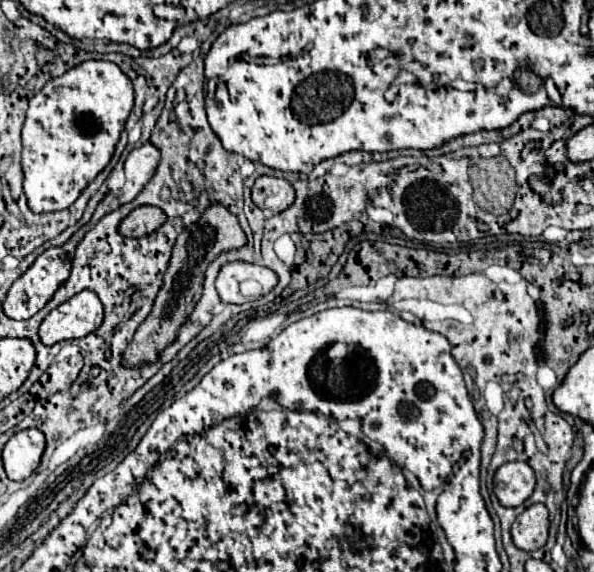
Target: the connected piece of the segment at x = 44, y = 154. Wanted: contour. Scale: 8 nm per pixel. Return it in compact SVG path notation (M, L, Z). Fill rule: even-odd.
M86 60L46 82L46 86L30 100L22 128L24 194L32 212L56 212L74 204L80 192L108 166L132 106L134 88L130 78L116 64L106 60Z

